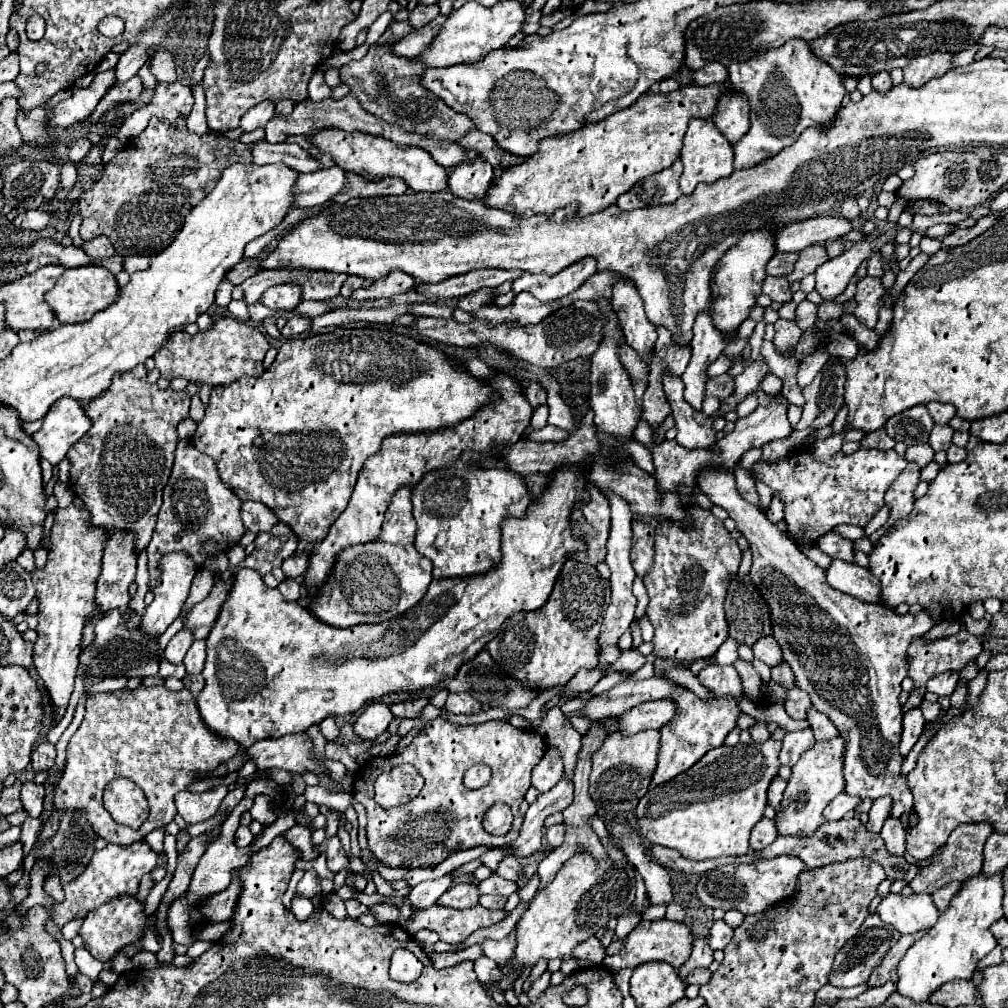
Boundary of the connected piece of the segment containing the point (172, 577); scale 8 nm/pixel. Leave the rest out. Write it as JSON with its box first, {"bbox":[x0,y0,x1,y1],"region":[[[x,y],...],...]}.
{"bbox":[140,554,196,636],"region":[[[166,554],[160,562],[162,574],[154,588],[154,602],[146,608],[140,630],[148,636],[162,636],[166,628],[180,616],[182,604],[188,598],[196,566],[186,554]]]}

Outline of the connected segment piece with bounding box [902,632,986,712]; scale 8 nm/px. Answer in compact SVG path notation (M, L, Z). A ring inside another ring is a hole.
M958 632L946 638L938 638L932 642L922 644L922 638L916 638L916 642L910 644L910 650L906 654L906 662L908 662L908 676L914 680L914 690L910 692L908 702L902 706L902 710L912 710L916 708L926 694L926 680L930 680L932 676L946 672L946 670L962 670L966 666L966 662L974 660L982 650L984 650L984 640L986 636L972 636L970 632Z

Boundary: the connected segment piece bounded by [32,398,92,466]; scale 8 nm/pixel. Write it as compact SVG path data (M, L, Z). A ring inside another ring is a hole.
M60 398L50 410L48 414L42 418L42 428L38 432L32 434L34 442L38 444L40 448L40 456L44 460L48 460L52 466L56 466L68 452L68 448L72 444L76 444L88 430L90 430L92 422L90 418L84 416L84 410L80 408L80 404L74 400L74 398Z

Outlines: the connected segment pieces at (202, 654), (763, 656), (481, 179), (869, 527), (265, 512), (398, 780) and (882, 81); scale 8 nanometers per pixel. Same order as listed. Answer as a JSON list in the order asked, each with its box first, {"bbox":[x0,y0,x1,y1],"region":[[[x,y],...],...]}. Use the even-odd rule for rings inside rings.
[{"bbox":[184,640,206,674],"region":[[[196,640],[184,658],[188,674],[198,674],[204,668],[204,660],[206,660],[206,640]]]},{"bbox":[754,636,784,666],"region":[[[768,636],[768,638],[760,638],[756,644],[754,644],[754,656],[762,662],[766,662],[768,666],[780,666],[784,662],[782,658],[782,652],[780,652],[780,646],[776,642],[774,636]]]},{"bbox":[450,158,494,200],"region":[[[478,158],[476,162],[464,162],[456,168],[450,168],[450,190],[454,196],[462,196],[466,200],[484,200],[488,186],[494,182],[494,168]]]},{"bbox":[864,506,890,536],"region":[[[882,506],[882,508],[878,510],[878,514],[876,514],[876,516],[874,516],[866,526],[864,526],[866,536],[870,536],[872,532],[876,532],[876,530],[878,530],[886,520],[888,520],[888,514],[890,514],[890,512],[888,512],[888,506]]]},{"bbox":[242,500,278,532],"region":[[[248,500],[242,504],[242,522],[250,532],[270,532],[278,518],[274,518],[274,512],[262,506],[262,502]]]},{"bbox":[376,764,424,808],"region":[[[398,764],[388,772],[382,772],[376,780],[376,802],[382,808],[392,808],[396,804],[408,804],[420,794],[424,778],[410,764]]]},{"bbox":[872,72,892,92],"region":[[[878,72],[874,78],[872,78],[872,88],[878,90],[878,92],[886,92],[892,88],[892,80],[890,80],[890,74],[888,72]]]}]

